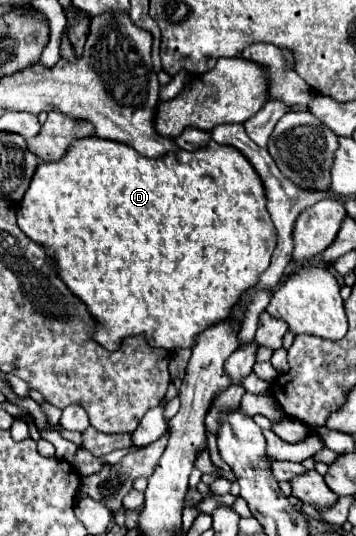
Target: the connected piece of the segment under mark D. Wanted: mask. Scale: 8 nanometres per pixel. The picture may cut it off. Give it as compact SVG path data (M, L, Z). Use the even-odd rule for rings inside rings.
M99 136L77 138L73 140L73 144L69 146L69 150L63 154L61 160L41 162L37 166L31 186L25 192L23 200L19 202L17 224L33 242L39 242L47 248L47 252L53 256L57 264L59 276L65 280L71 292L87 304L89 312L93 312L93 318L99 320L95 340L101 340L103 348L107 350L117 350L125 336L137 336L137 334L145 334L145 340L149 340L149 344L161 346L165 350L191 348L195 344L193 342L195 336L199 336L209 326L215 326L229 318L229 308L237 302L237 296L241 296L245 288L257 284L257 276L269 266L273 250L277 248L277 232L267 212L267 196L261 176L257 174L257 170L245 158L243 152L239 152L233 146L219 146L213 140L205 148L199 148L195 152L175 150L161 158L145 158L123 142L105 140Z

